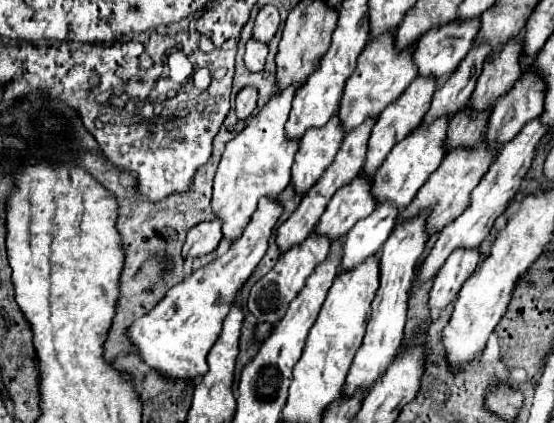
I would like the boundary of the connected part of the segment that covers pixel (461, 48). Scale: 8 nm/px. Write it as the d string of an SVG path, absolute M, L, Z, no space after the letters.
M479 18L467 22L453 20L449 26L429 30L423 38L419 38L413 50L417 74L431 76L435 80L451 76L471 50L477 30Z

